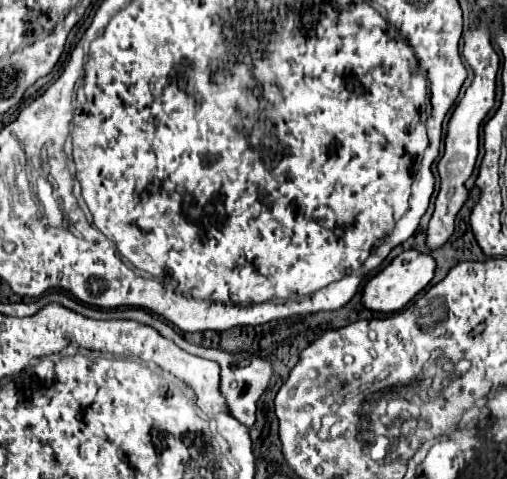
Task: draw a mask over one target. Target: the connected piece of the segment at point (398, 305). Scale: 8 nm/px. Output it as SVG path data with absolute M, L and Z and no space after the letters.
M415 249L403 251L387 267L383 267L375 277L371 277L365 283L361 303L367 309L379 311L379 313L395 313L395 311L401 311L433 279L433 273L435 273L435 261L433 261L431 255L419 253Z

